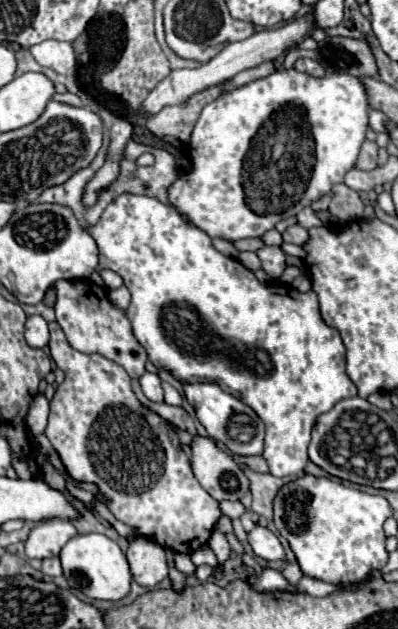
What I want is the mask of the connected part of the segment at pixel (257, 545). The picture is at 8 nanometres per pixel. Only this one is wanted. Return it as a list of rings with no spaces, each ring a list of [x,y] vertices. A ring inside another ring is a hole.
[[[254,526],[254,530],[248,532],[248,544],[252,546],[254,554],[262,560],[282,560],[284,558],[284,548],[268,528]]]

